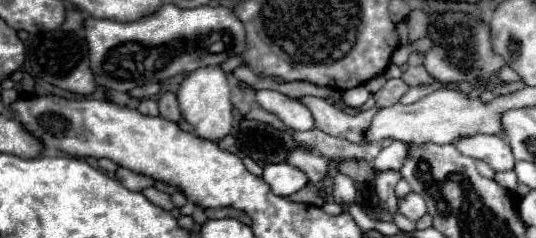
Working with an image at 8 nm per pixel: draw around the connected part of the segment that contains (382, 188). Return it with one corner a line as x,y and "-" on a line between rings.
388,170
384,174
376,174
376,194
378,198
384,202
384,208
390,216
396,214
396,208
398,208
398,198
394,194
394,186
396,182
400,180
402,176
394,170

